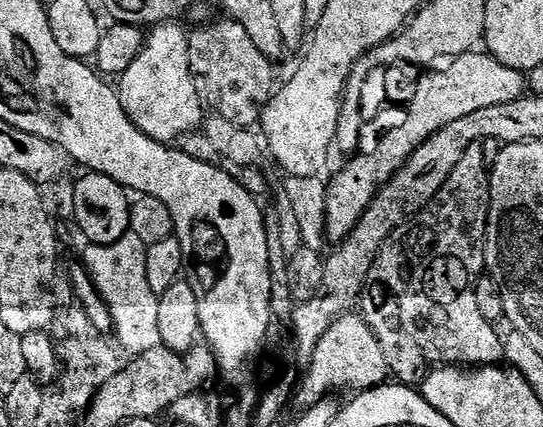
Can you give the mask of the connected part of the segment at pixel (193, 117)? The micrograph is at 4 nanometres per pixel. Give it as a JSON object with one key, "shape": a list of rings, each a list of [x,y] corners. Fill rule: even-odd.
{"shape":[[[172,22],[152,27],[136,61],[117,80],[125,114],[146,136],[168,146],[198,133],[205,124],[205,105],[197,94],[189,62],[189,32],[183,26]]]}

